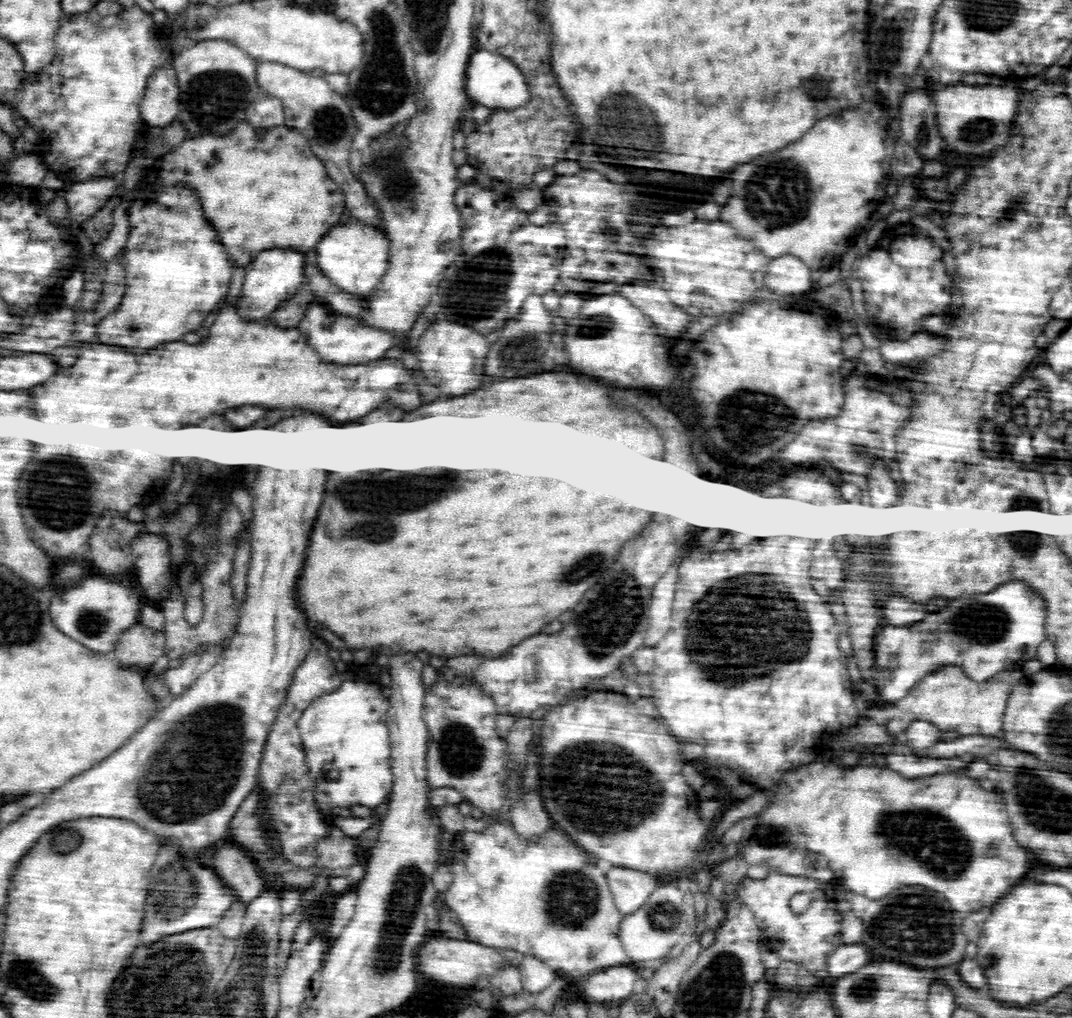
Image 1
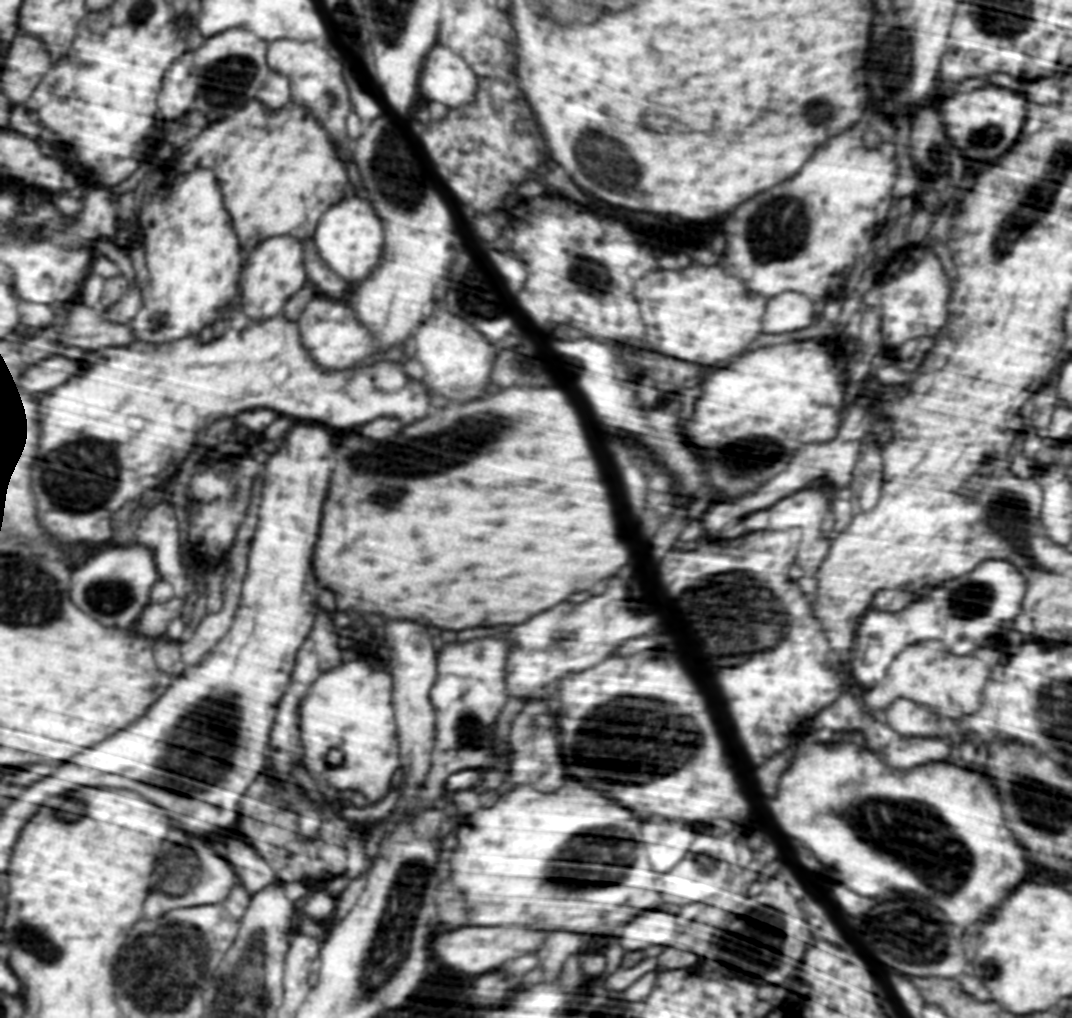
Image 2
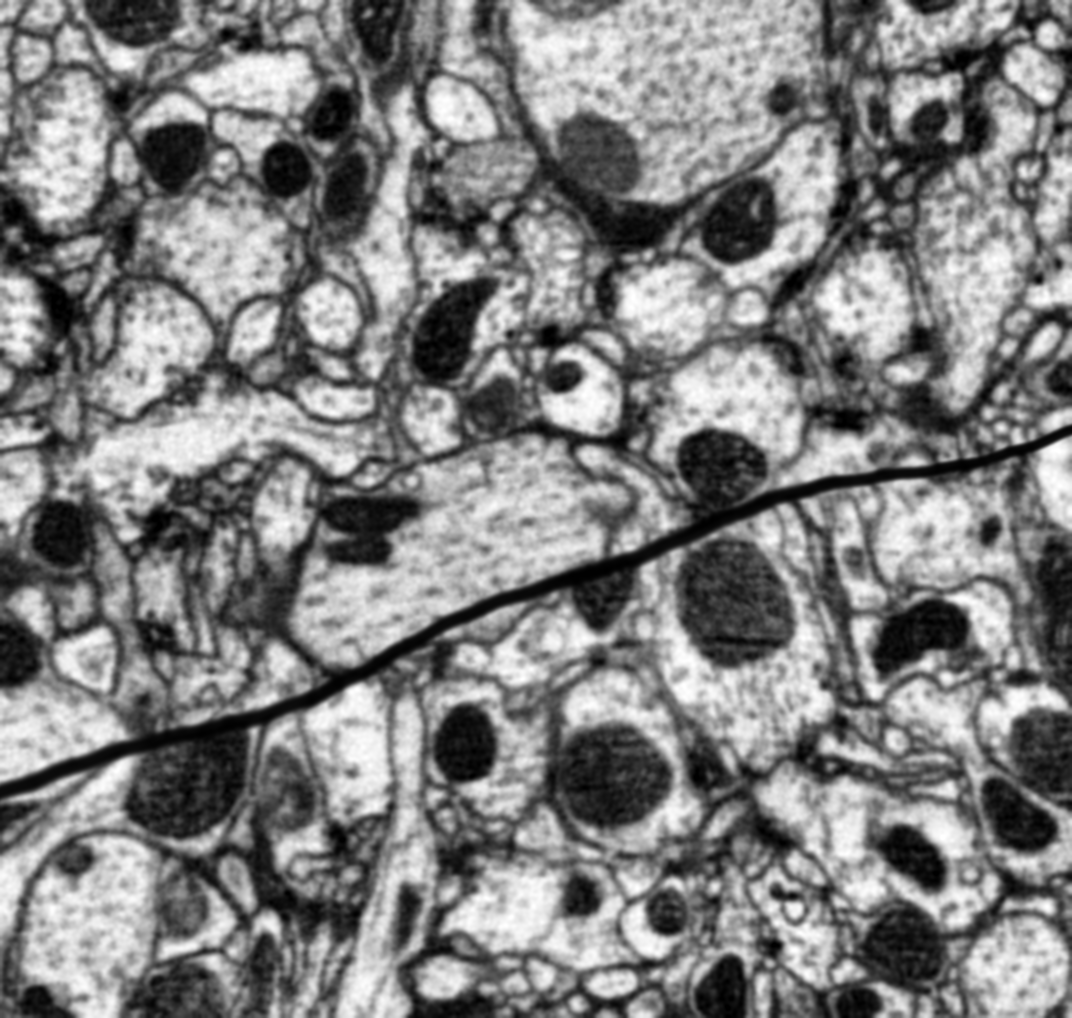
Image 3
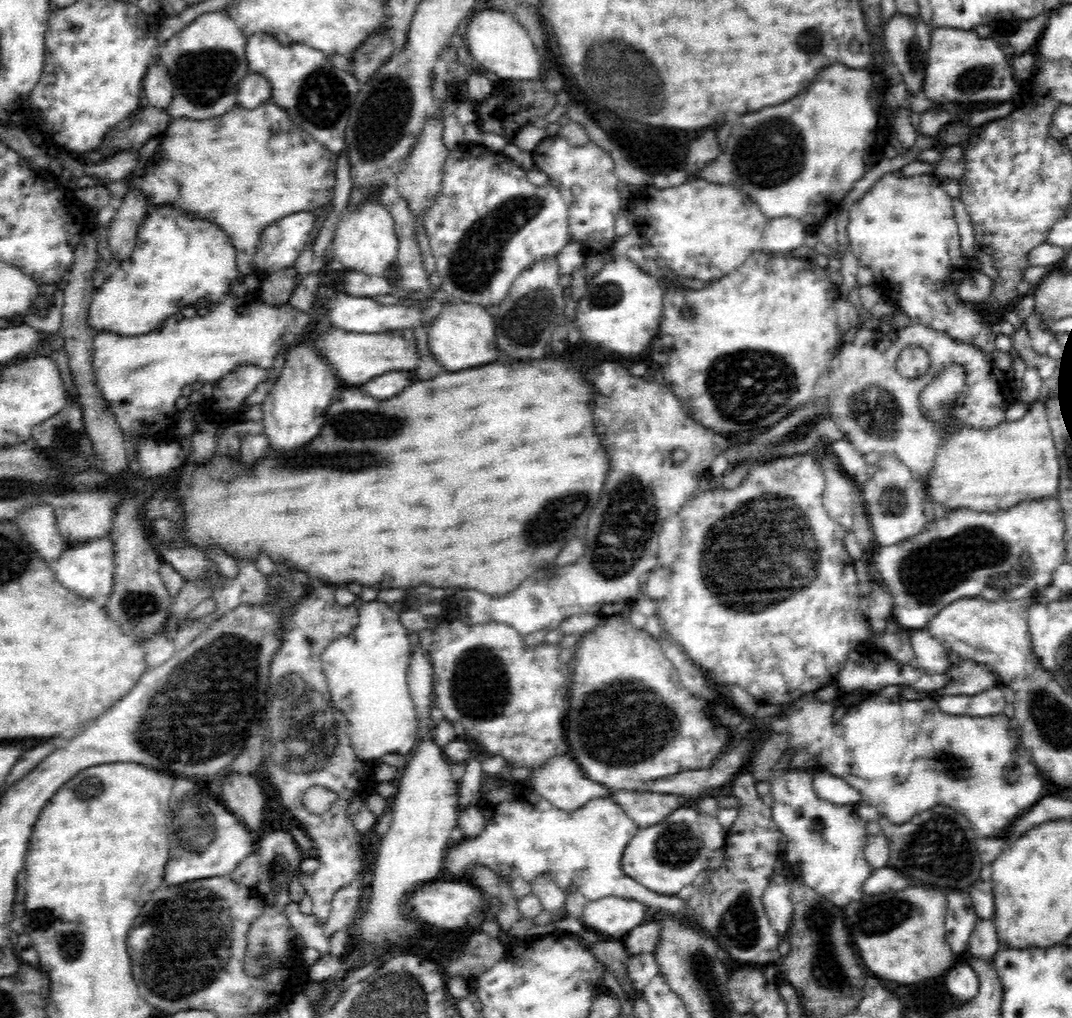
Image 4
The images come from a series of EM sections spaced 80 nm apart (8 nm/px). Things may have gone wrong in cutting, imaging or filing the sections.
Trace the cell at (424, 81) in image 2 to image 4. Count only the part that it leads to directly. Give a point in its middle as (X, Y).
(496, 41)

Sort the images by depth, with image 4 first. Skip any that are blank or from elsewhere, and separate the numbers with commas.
4, 3, 1, 2

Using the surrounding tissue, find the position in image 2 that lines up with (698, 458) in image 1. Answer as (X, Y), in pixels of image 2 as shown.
(678, 502)

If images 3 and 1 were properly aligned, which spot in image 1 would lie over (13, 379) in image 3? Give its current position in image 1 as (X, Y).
(21, 321)

